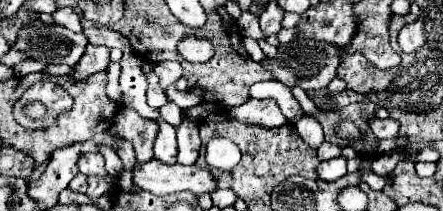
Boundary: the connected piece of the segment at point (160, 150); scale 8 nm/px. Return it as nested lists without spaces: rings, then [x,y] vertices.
[[[158,118],[158,122],[160,122],[160,132],[158,132],[156,142],[154,142],[154,156],[158,160],[162,160],[164,164],[176,162],[176,154],[178,154],[176,128],[170,126],[168,122],[164,122],[162,118]]]

